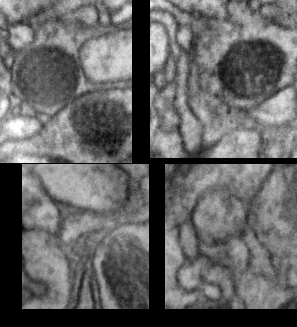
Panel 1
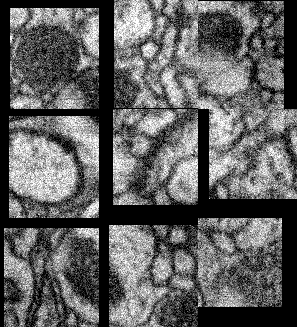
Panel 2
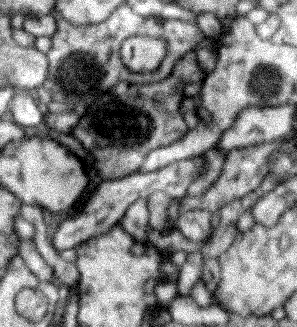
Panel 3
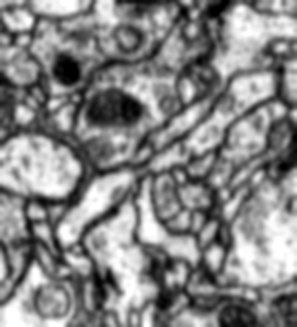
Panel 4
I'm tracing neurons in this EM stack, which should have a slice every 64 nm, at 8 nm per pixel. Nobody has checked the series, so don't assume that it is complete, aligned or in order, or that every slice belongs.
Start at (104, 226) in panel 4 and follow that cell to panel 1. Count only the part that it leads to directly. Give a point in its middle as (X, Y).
(142, 286)

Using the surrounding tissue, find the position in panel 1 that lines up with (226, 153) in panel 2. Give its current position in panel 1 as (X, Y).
(255, 188)

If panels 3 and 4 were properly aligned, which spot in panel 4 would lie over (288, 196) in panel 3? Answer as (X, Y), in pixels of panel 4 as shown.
(292, 159)

